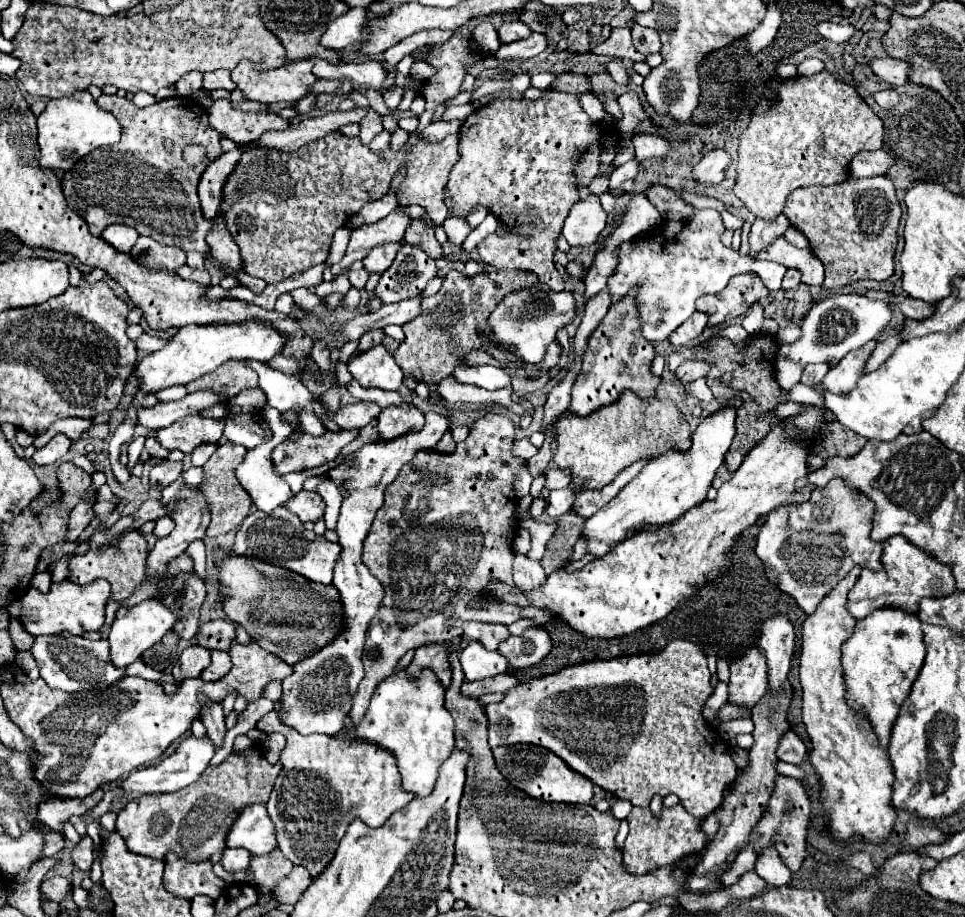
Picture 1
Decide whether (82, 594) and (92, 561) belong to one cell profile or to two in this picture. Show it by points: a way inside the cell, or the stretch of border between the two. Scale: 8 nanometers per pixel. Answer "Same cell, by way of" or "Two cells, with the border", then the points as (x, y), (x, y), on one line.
Two cells, with the border (68, 578), (71, 582), (79, 584), (92, 583), (92, 581), (99, 578), (105, 579), (111, 587), (109, 600)

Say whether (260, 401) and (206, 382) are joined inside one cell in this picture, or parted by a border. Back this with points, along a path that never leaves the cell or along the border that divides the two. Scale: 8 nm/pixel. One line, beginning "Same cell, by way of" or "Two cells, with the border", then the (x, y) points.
Two cells, with the border (228, 401), (232, 400), (234, 397), (236, 397), (236, 395), (239, 395), (242, 391), (259, 388)

